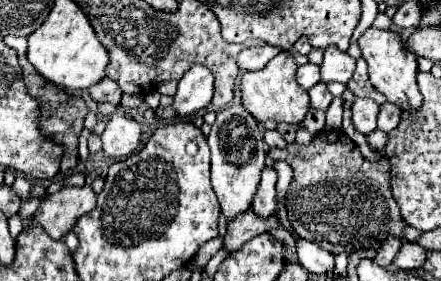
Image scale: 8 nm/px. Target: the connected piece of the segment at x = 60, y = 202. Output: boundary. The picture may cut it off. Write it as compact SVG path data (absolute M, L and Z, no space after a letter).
M91 186L81 188L63 188L55 194L49 194L39 210L33 214L33 220L39 222L47 234L55 240L61 240L67 232L73 230L77 220L83 214L89 214L97 206L97 196Z

